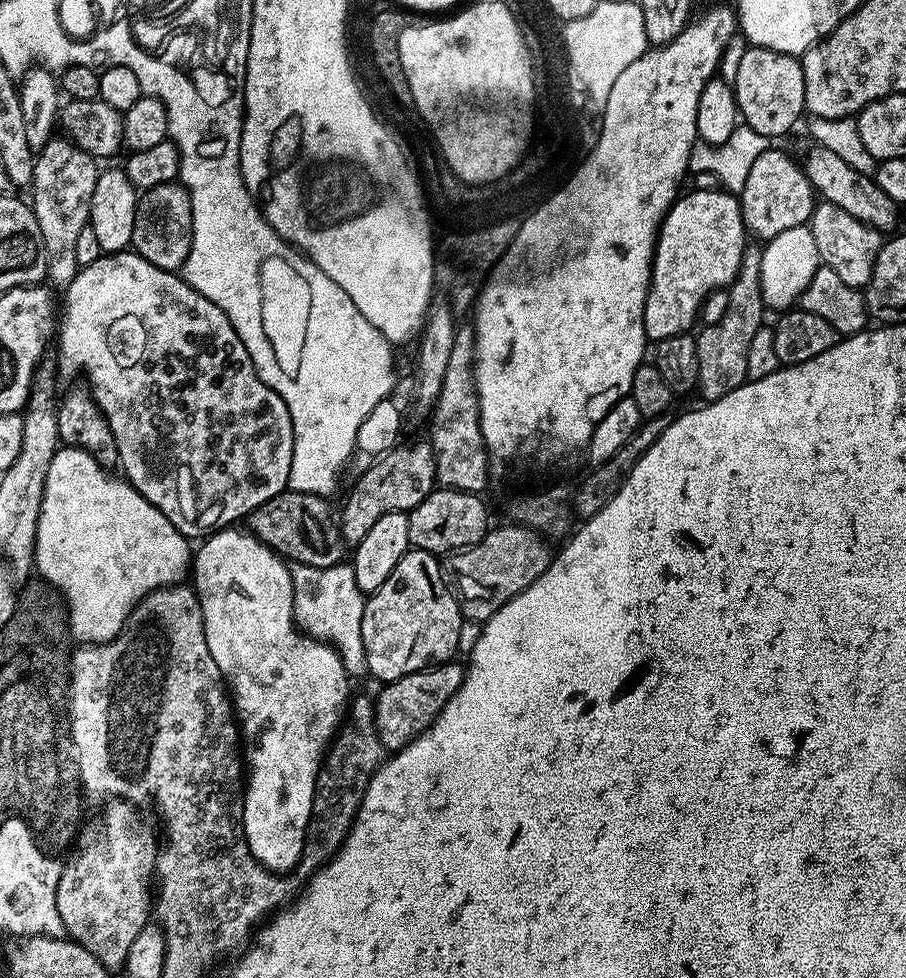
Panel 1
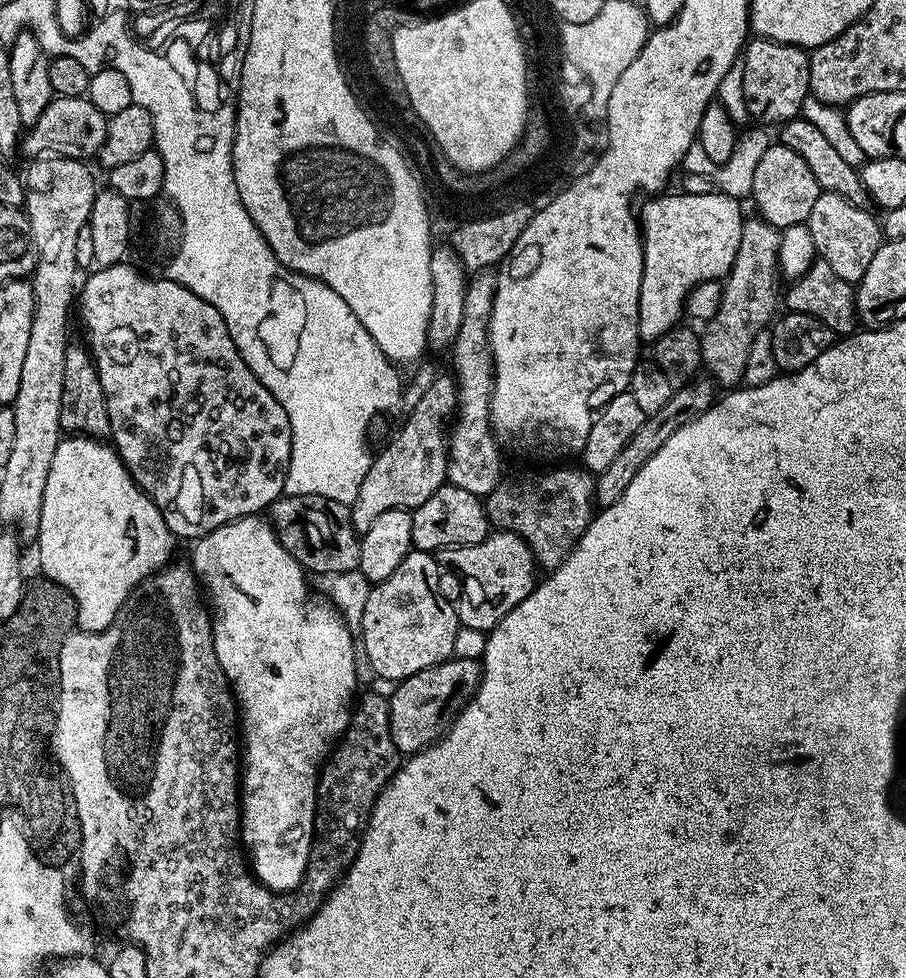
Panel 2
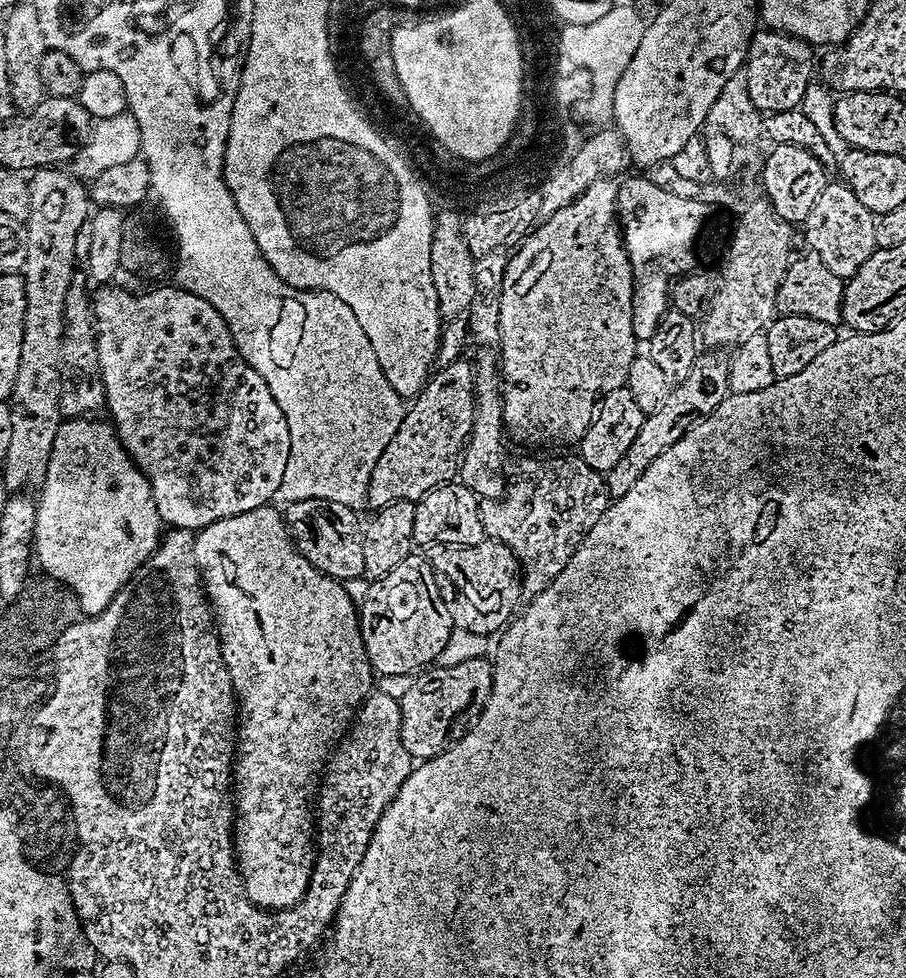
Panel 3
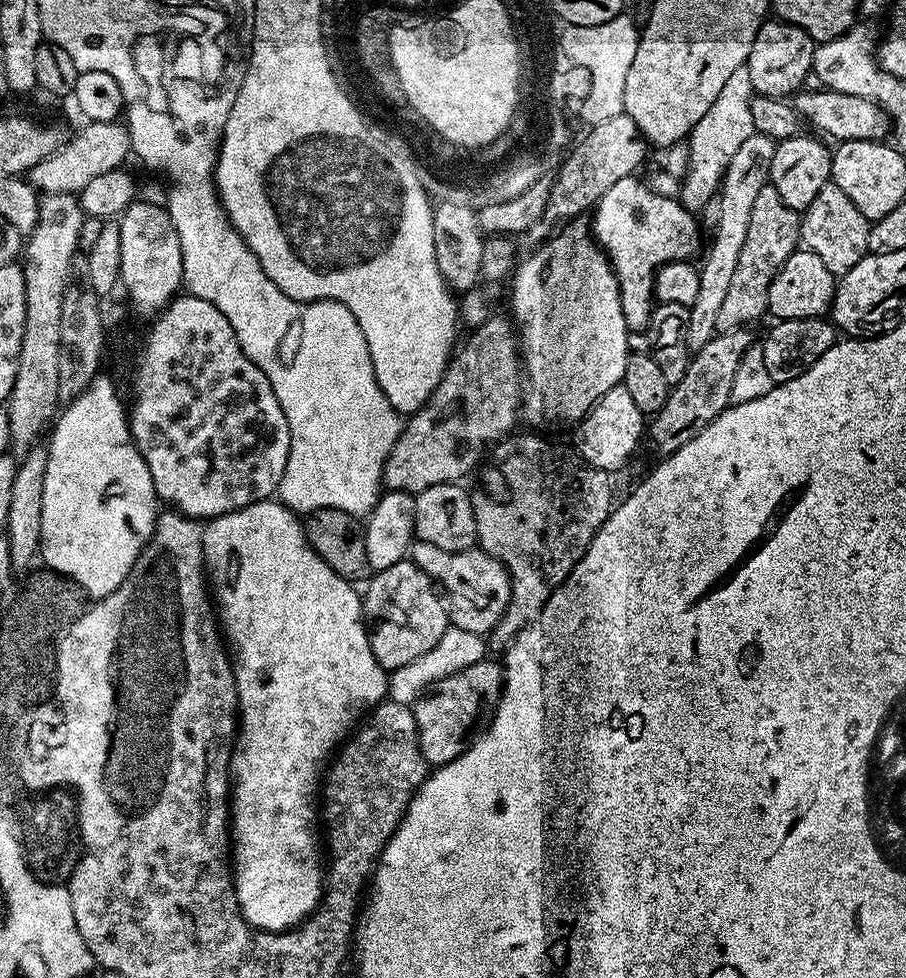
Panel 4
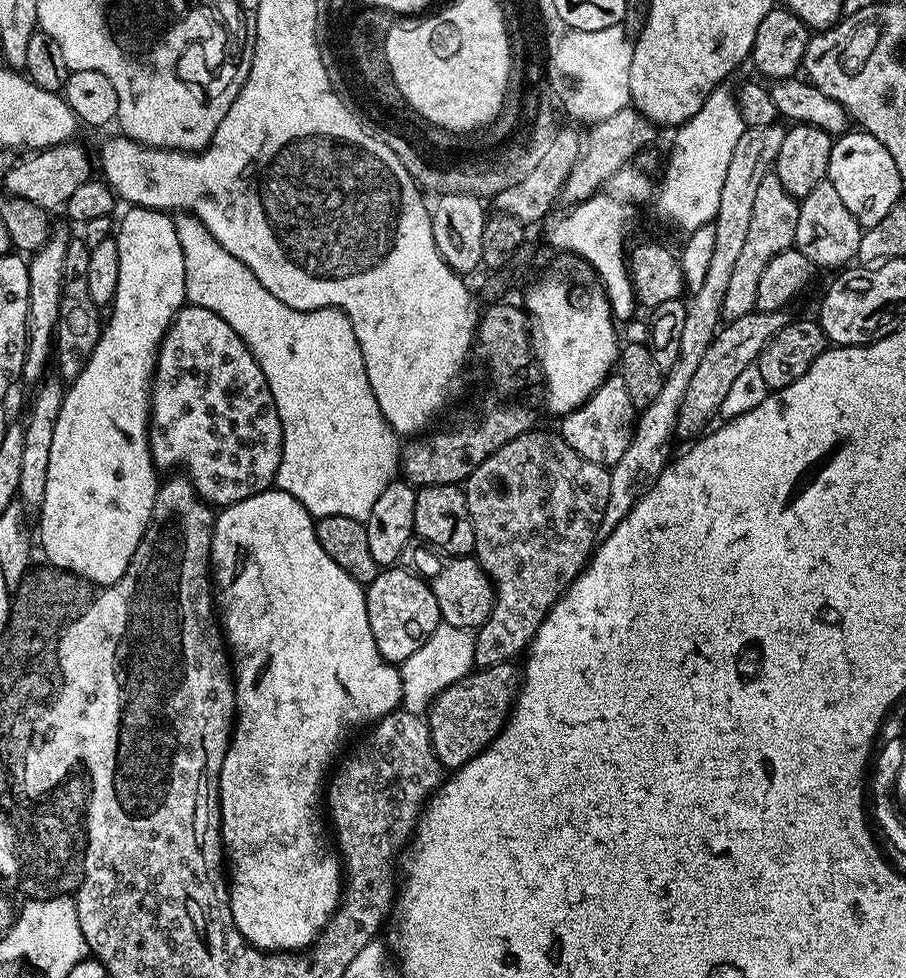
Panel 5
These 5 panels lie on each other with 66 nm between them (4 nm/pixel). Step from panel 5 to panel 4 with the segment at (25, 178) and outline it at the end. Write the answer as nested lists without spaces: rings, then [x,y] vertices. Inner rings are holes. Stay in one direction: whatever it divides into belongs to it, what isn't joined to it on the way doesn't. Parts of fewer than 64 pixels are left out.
[[[111,120],[110,122],[88,122],[83,126],[85,128],[73,140],[72,137],[67,139],[57,152],[50,154],[50,158],[42,158],[42,162],[38,162],[38,166],[34,166],[28,171],[26,179],[33,188],[41,193],[71,192],[79,194],[93,178],[98,178],[98,174],[107,174],[110,170],[119,168],[125,163],[124,159],[132,152],[132,139],[123,123]]]

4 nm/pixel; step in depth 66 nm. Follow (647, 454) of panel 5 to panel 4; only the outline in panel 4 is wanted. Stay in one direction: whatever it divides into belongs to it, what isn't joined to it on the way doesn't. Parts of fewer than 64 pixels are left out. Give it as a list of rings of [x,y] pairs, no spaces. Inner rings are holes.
[[[753,132],[742,146],[738,146],[734,158],[730,158],[724,171],[723,179],[718,189],[718,203],[716,208],[716,230],[712,234],[712,246],[703,253],[704,265],[699,265],[701,282],[698,289],[698,298],[689,307],[690,326],[686,330],[686,346],[689,353],[694,354],[710,342],[718,329],[718,309],[726,298],[734,269],[738,266],[738,254],[746,242],[746,230],[750,226],[750,213],[762,186],[770,182],[770,162],[774,162],[774,150],[777,141],[760,132]]]

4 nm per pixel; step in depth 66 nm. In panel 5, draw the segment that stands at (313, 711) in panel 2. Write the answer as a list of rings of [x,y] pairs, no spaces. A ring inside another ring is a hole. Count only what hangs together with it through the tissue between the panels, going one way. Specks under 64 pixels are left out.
[[[269,490],[254,494],[237,504],[229,504],[221,512],[224,513],[216,516],[216,524],[212,528],[210,568],[214,573],[214,588],[218,593],[222,632],[234,661],[236,686],[236,719],[232,729],[232,741],[228,743],[226,758],[220,771],[220,836],[224,839],[226,868],[230,873],[230,910],[234,914],[238,930],[254,947],[266,952],[292,954],[316,943],[317,936],[328,925],[328,919],[336,913],[336,908],[340,905],[342,861],[337,849],[330,846],[329,837],[327,840],[323,836],[324,828],[326,832],[326,812],[322,807],[322,793],[326,788],[326,777],[333,767],[332,759],[340,748],[340,735],[343,732],[352,732],[363,724],[371,725],[401,707],[400,669],[384,660],[382,654],[378,654],[378,646],[374,646],[374,634],[370,634],[365,589],[357,580],[350,578],[350,574],[346,574],[346,570],[342,570],[342,566],[338,566],[338,562],[334,562],[334,558],[326,554],[326,550],[322,550],[322,542],[318,542],[316,533],[316,520],[306,510],[306,506],[298,502],[298,498],[279,490]]]

